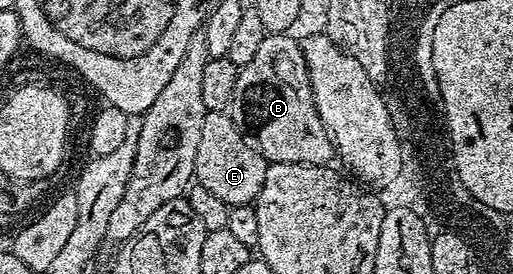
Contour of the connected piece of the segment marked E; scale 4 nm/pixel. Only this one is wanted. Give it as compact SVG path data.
M207 111L204 129L200 129L200 146L196 148L194 179L197 186L208 189L230 208L253 204L264 185L267 166L257 146L247 138L242 128L234 124L226 111Z

